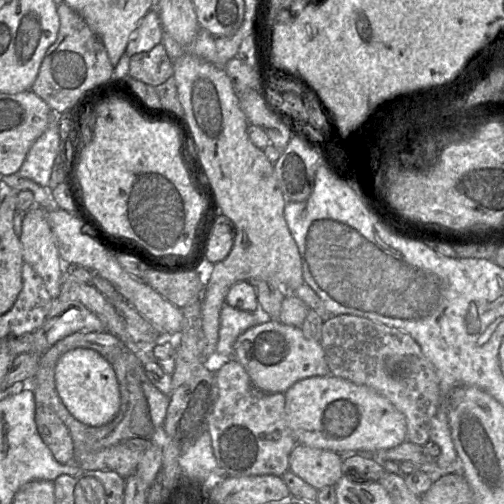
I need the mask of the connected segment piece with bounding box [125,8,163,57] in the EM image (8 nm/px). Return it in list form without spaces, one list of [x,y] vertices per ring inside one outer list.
[[[151,9],[140,21],[138,28],[128,41],[125,54],[129,57],[153,49],[162,43],[163,28],[159,18],[158,10]]]

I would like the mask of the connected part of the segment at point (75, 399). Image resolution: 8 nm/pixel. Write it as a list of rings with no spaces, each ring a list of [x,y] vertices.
[[[75,348],[64,353],[56,363],[54,377],[60,399],[78,421],[89,426],[102,426],[111,422],[118,413],[121,398],[115,371],[97,351]]]

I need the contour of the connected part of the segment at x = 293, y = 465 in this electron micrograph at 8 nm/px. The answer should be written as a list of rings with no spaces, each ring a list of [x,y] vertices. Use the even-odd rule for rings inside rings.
[[[297,443],[289,456],[289,469],[316,490],[321,490],[335,486],[344,475],[343,458],[330,450]]]

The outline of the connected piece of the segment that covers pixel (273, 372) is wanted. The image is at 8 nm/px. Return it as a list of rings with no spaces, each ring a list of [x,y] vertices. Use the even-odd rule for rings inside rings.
[[[278,320],[264,321],[242,333],[235,342],[233,358],[244,367],[254,386],[263,392],[285,393],[300,380],[330,374],[321,342],[306,338],[300,327]]]

